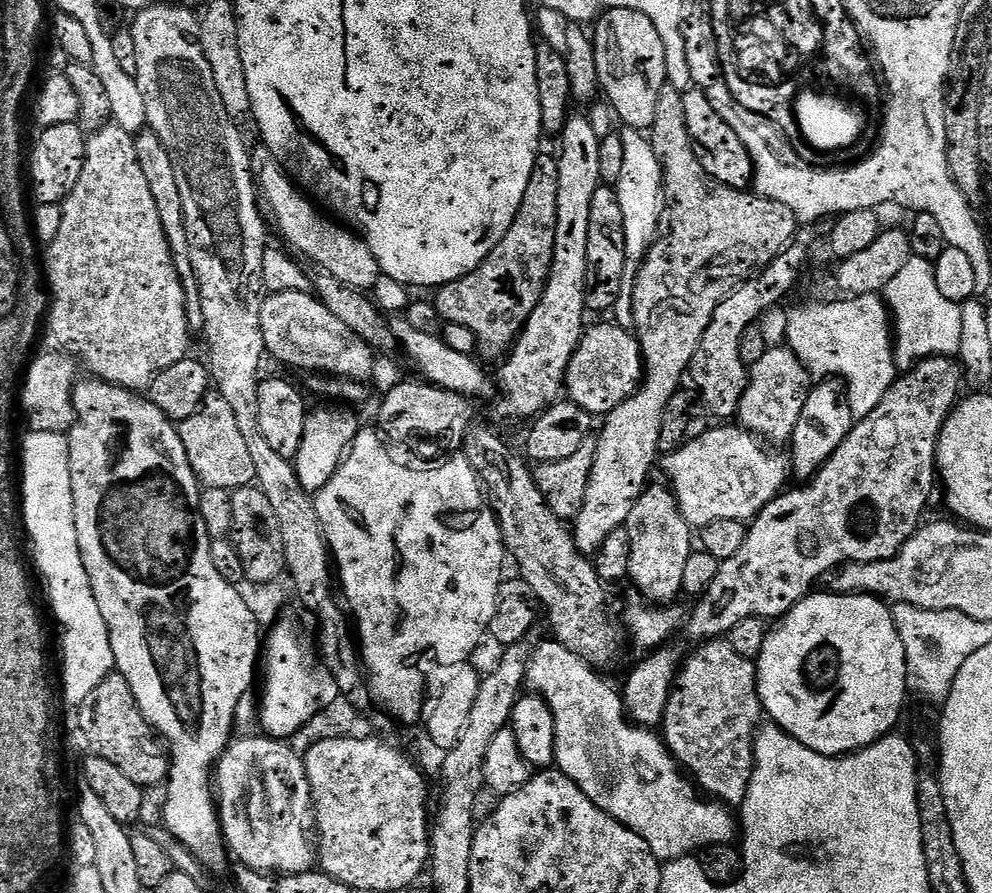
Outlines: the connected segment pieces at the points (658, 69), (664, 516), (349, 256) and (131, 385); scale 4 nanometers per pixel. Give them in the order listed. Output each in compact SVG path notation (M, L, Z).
M609 8L601 11L595 21L596 33L591 33L594 58L597 59L599 87L606 97L613 113L618 117L621 125L637 130L651 129L654 122L654 110L658 106L658 94L666 86L666 50L662 46L662 34L654 30L654 22L646 18L646 14L638 14L638 10L625 8Z
M649 486L645 488L643 494L638 498L634 510L630 510L630 518L626 527L630 534L630 570L628 571L630 584L633 584L644 595L641 597L645 601L656 606L671 605L675 601L672 599L683 593L682 578L684 577L686 562L694 551L694 530L688 525L686 518L682 518L675 496L667 487Z
M263 146L257 148L257 152L255 149L251 153L254 179L263 203L266 208L266 203L268 203L268 208L272 211L272 220L276 223L281 238L285 240L283 243L289 249L297 248L301 252L299 255L305 261L308 259L310 263L317 264L315 267L319 271L328 272L334 278L338 278L338 282L346 282L346 286L351 288L372 290L378 282L381 271L378 258L370 254L370 246L366 241L361 240L353 229L318 210L317 205L297 187L292 177L288 175L285 165L277 160L267 148Z
M111 122L97 132L91 133L86 140L86 154L82 166L82 178L74 186L74 190L62 201L62 226L58 226L58 234L52 243L47 245L46 284L50 289L50 311L46 316L46 328L52 331L59 347L67 355L75 358L81 365L89 368L93 377L126 388L129 392L143 393L154 382L154 378L166 366L174 366L174 362L185 359L188 352L188 336L190 329L187 322L186 294L179 280L174 258L170 254L170 246L166 242L166 230L162 230L162 218L158 218L158 206L154 206L154 198L150 195L150 186L142 175L142 166L136 161L133 133L122 130Z

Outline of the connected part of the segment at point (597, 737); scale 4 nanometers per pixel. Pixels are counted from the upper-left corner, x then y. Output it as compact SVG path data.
M549 642L549 644L541 643L536 651L532 653L531 660L528 661L527 687L533 693L543 696L556 719L555 767L563 772L565 776L569 776L582 790L582 794L586 794L586 798L590 798L590 802L594 802L594 806L598 806L603 812L610 814L610 818L614 818L622 826L634 830L634 834L638 834L638 838L642 838L646 842L646 846L650 846L650 850L655 854L656 859L661 862L677 860L683 856L699 853L705 848L712 847L713 844L732 844L736 836L736 820L728 813L731 811L725 805L711 798L701 798L698 795L698 789L695 783L685 775L680 765L676 763L671 752L668 751L668 747L664 744L663 739L653 729L641 728L640 725L632 723L629 713L625 709L621 693L617 689L615 692L600 676L603 675L599 671L594 670L592 665L586 663L582 658L578 658L578 654L566 650L566 646L555 642Z

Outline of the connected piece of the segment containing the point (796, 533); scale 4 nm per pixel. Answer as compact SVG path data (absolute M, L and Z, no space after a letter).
M934 356L927 360L921 360L911 368L907 369L895 382L890 386L890 390L886 394L886 398L882 398L882 402L878 402L876 409L872 411L871 416L865 416L857 419L853 423L850 434L842 442L842 446L836 451L825 464L822 465L819 472L812 477L811 481L803 486L796 486L791 490L785 490L780 495L767 504L765 508L756 515L755 520L751 521L748 529L748 537L742 546L742 550L738 550L738 554L734 554L734 558L720 561L720 569L718 570L718 578L714 578L714 586L710 586L710 590L706 590L706 594L699 597L695 601L696 609L690 612L686 620L686 632L688 628L688 636L695 642L707 642L709 640L718 640L727 637L742 622L746 622L746 618L756 616L760 620L769 622L775 621L777 618L784 616L792 609L796 603L803 600L805 596L813 591L815 580L820 580L824 575L835 573L844 567L845 564L857 564L858 562L878 562L890 558L894 554L898 554L898 550L907 542L907 540L921 527L922 521L925 519L924 507L928 504L928 499L932 496L932 487L938 484L938 469L936 467L936 447L940 441L940 431L944 423L948 421L948 416L952 413L952 409L956 407L962 396L962 389L965 387L963 367L955 359L946 356Z

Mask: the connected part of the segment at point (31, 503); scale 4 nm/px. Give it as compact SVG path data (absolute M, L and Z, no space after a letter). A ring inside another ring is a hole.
M62 432L27 433L24 440L24 480L22 476L22 523L26 529L30 548L36 551L34 568L44 575L48 583L48 600L52 603L52 612L58 623L64 627L64 688L62 684L62 700L65 705L79 706L90 698L94 686L102 682L116 667L114 650L110 646L110 634L106 618L102 618L102 610L98 610L98 602L92 593L90 578L86 574L86 566L82 562L82 554L78 546L78 530L74 522L74 494L70 482L70 458L68 457L68 437Z

